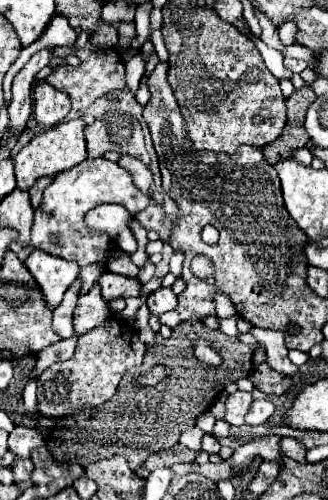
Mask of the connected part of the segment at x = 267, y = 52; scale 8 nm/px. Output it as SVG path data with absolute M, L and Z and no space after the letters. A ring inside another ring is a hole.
M249 32L247 38L257 46L257 50L261 52L261 56L263 56L267 68L271 70L271 74L273 74L275 78L279 78L279 80L281 80L281 78L291 78L291 72L283 66L283 54L281 54L279 50L267 46L267 44L265 44L259 36L255 36L253 32Z

